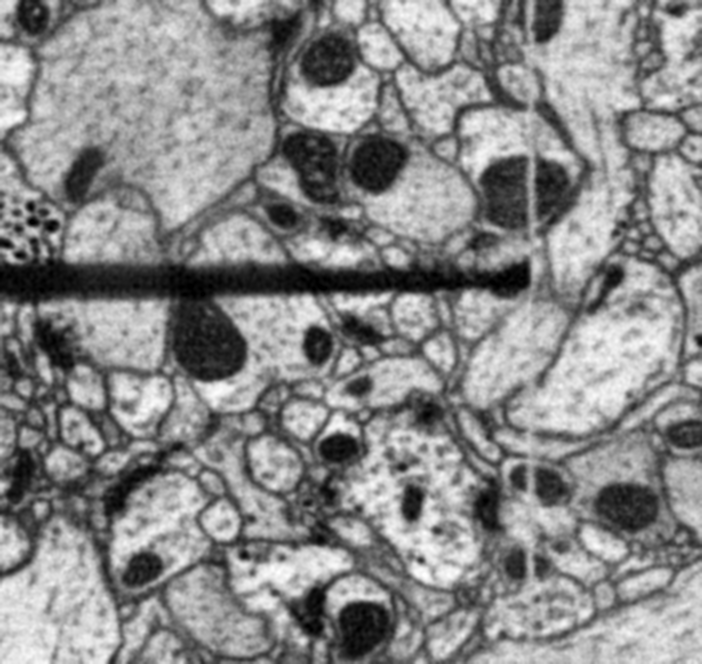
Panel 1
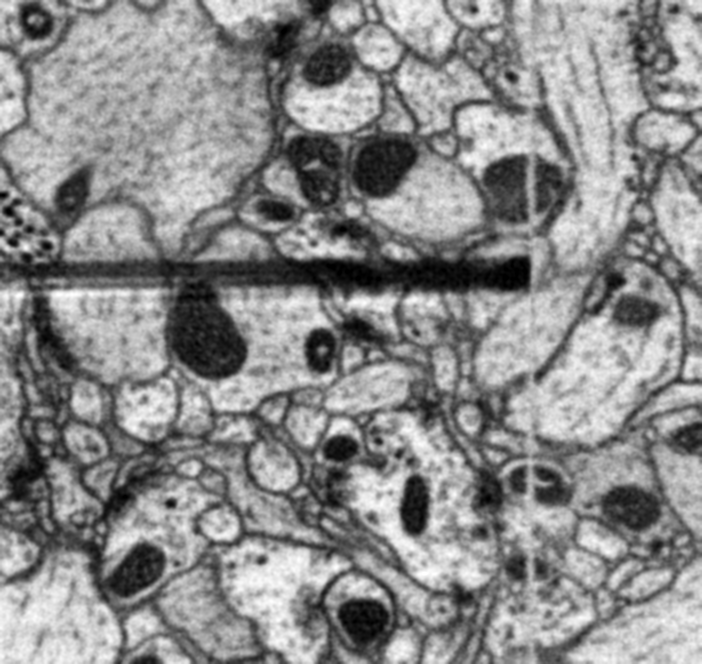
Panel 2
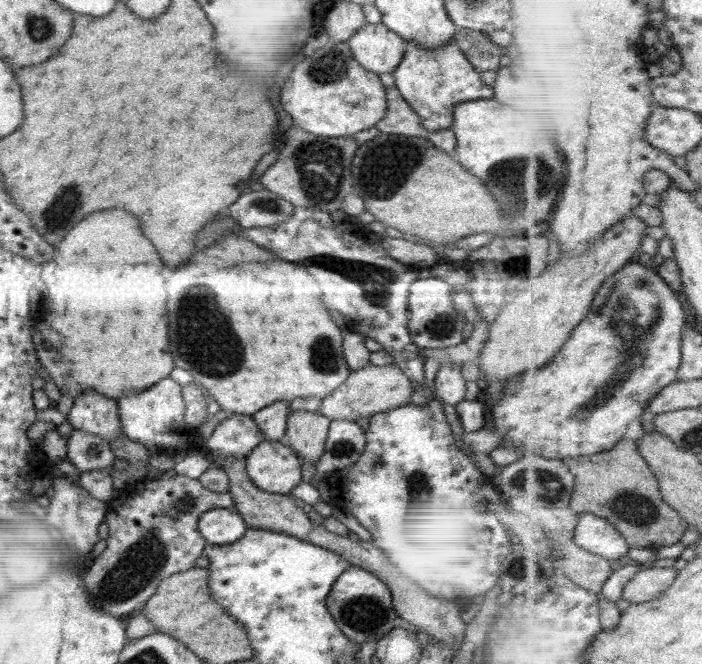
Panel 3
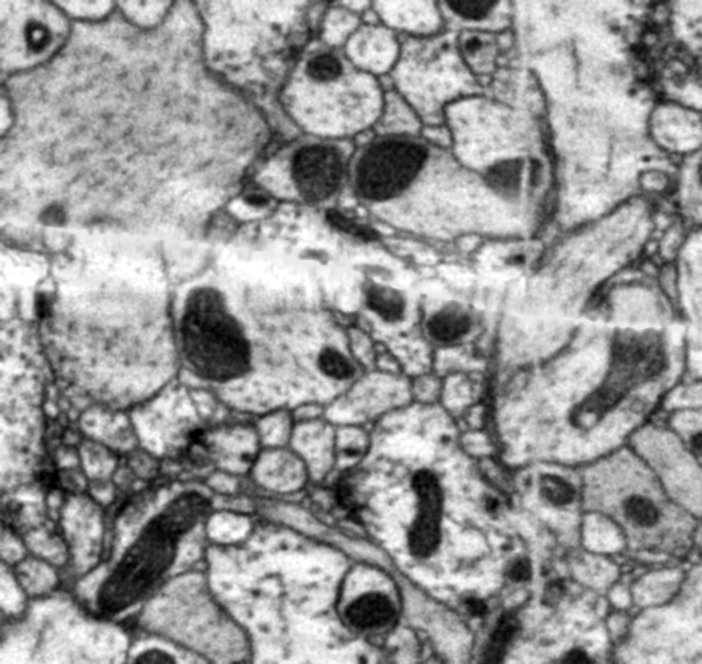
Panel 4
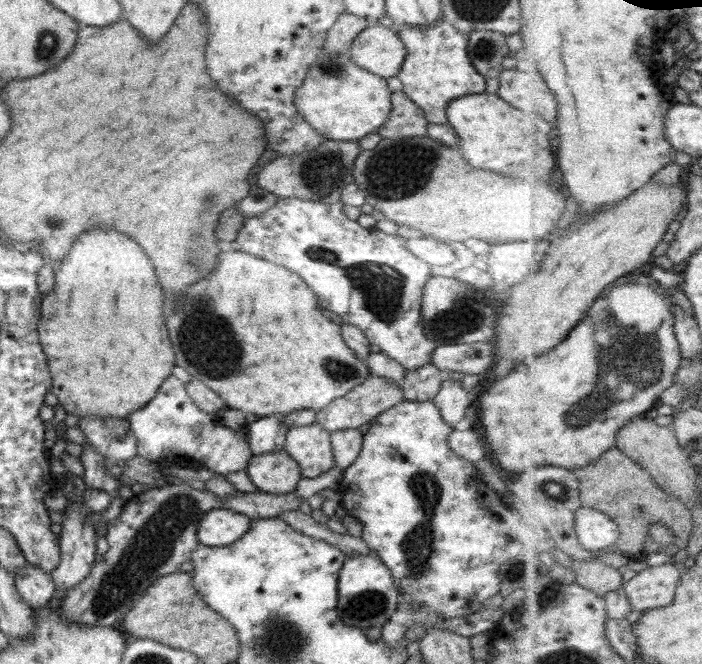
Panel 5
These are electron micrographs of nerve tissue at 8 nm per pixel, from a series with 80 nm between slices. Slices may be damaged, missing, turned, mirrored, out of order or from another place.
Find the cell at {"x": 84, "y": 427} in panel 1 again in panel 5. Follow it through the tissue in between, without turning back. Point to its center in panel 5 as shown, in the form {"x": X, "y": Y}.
{"x": 94, "y": 476}

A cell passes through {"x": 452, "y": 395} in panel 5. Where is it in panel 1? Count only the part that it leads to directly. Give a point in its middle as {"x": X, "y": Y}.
{"x": 439, "y": 348}

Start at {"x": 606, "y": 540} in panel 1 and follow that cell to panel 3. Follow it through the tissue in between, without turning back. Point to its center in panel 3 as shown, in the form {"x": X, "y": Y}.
{"x": 595, "y": 534}

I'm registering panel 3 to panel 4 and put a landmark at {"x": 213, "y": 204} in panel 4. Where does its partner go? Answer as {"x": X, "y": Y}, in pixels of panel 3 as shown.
{"x": 218, "y": 205}

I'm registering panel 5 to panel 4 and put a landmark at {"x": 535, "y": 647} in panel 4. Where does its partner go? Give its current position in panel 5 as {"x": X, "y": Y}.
{"x": 530, "y": 646}

